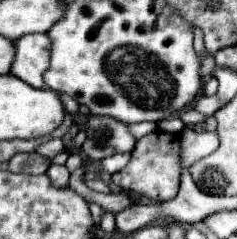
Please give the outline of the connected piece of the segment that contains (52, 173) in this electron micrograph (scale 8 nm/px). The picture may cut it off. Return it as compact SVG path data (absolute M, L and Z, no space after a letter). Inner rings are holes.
M50 165L48 177L50 177L50 181L54 183L54 187L68 187L70 173L68 173L66 165Z

